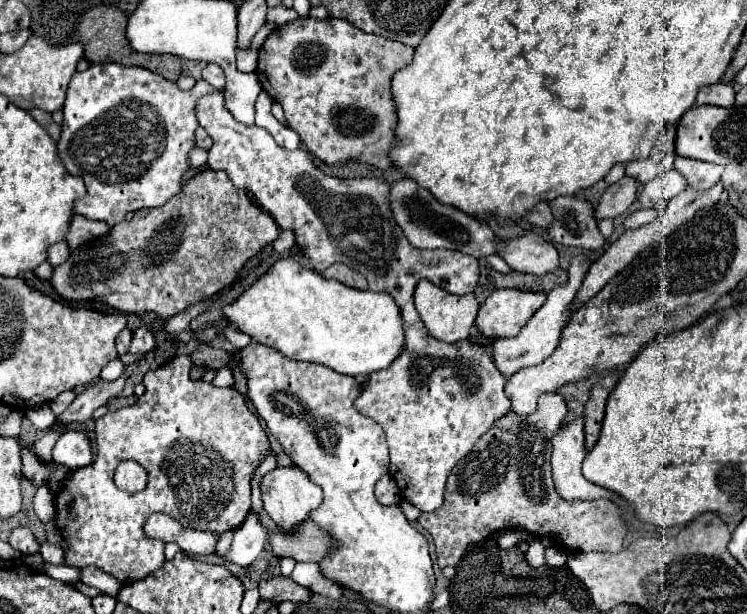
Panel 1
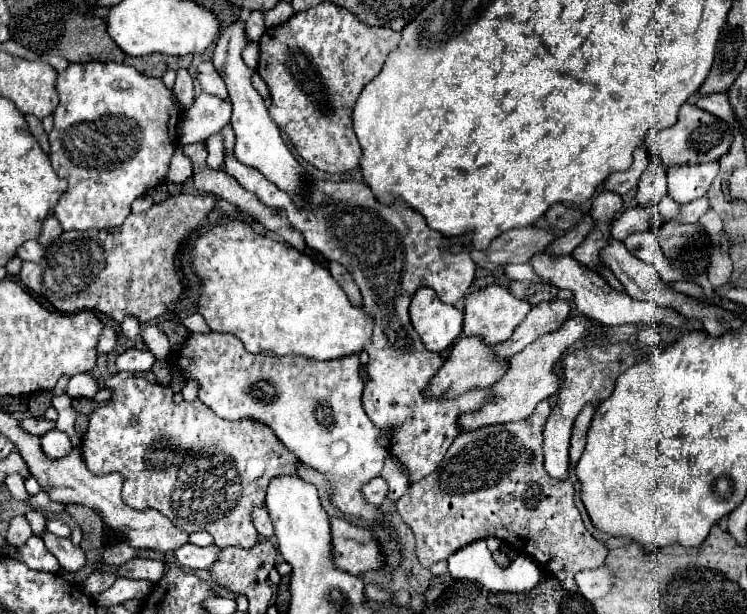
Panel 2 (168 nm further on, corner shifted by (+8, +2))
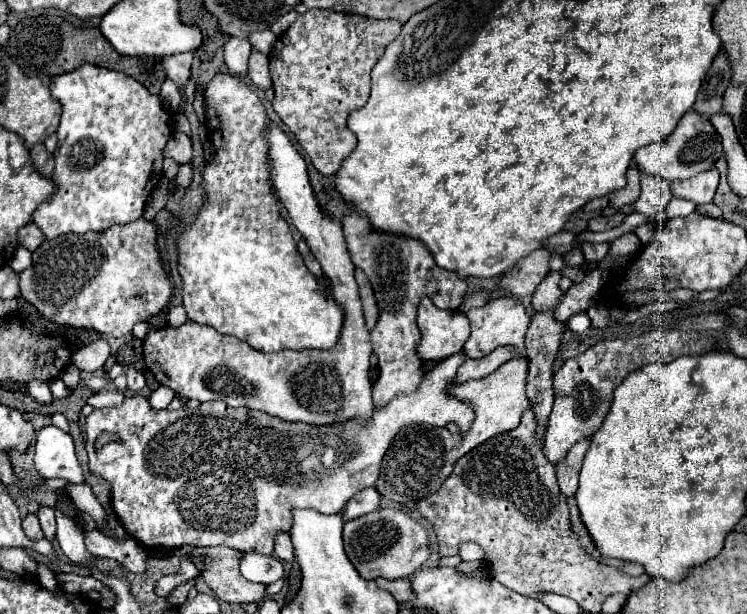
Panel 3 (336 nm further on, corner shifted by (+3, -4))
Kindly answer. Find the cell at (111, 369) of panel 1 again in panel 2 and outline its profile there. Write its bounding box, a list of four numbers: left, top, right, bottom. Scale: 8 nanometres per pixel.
[66,372,100,398]

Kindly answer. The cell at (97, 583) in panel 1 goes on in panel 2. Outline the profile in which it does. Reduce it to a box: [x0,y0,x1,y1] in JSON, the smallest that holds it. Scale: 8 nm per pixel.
[44,532,86,572]

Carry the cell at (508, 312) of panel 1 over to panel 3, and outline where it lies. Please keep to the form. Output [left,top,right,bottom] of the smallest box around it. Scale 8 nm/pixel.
[463,298,529,358]

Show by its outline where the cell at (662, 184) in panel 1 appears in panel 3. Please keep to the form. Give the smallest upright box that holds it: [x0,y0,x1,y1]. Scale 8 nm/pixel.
[633,174,671,218]

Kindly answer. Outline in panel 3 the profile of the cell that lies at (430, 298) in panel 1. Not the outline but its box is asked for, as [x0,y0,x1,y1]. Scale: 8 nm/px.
[417,298,469,360]

